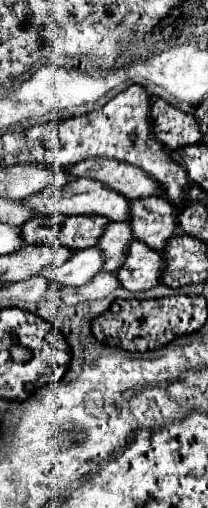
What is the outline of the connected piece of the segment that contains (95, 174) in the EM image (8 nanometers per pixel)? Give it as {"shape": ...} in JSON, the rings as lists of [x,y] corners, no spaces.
{"shape":[[[86,159],[84,163],[76,163],[68,167],[68,171],[76,177],[96,179],[110,189],[122,193],[126,199],[144,199],[148,195],[164,195],[144,171],[132,167],[130,163],[116,163],[116,159]]]}

